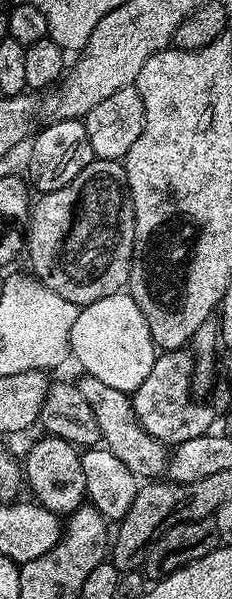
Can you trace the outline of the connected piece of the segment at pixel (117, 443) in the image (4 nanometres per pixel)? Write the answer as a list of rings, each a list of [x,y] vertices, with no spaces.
[[[85,374],[82,377],[82,380],[76,381],[76,386],[95,413],[95,422],[99,422],[101,444],[108,448],[111,454],[115,454],[115,458],[119,458],[119,462],[123,462],[123,466],[127,466],[127,470],[131,470],[131,474],[135,474],[139,478],[160,477],[157,475],[160,472],[162,475],[167,468],[166,445],[151,438],[147,434],[147,430],[143,430],[133,409],[130,393],[115,390],[111,386],[105,385],[104,382],[99,382],[99,378],[94,376]]]

